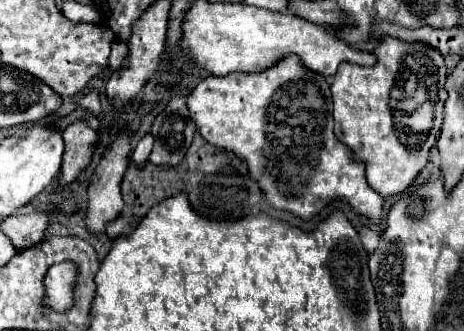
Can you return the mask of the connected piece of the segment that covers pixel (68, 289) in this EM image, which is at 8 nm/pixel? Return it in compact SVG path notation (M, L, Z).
M71 261L53 265L45 275L45 295L43 295L43 313L47 311L67 311L75 301L75 283L77 267Z

